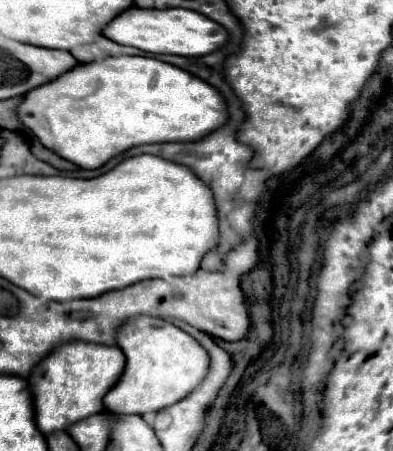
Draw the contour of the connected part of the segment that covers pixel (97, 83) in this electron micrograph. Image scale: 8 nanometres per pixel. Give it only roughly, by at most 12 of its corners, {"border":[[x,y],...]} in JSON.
{"border":[[149,56],[77,64],[17,118],[99,168],[225,124],[223,96]]}

